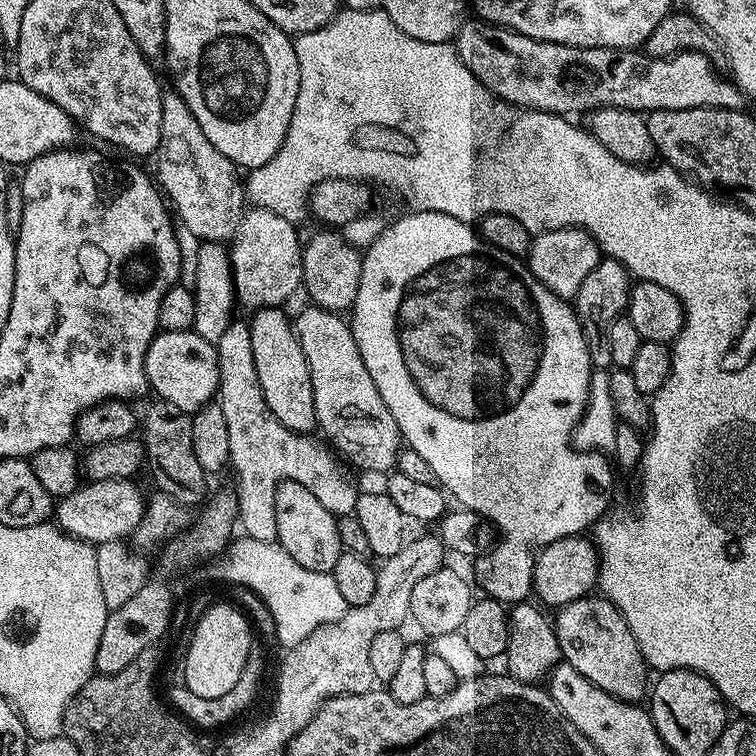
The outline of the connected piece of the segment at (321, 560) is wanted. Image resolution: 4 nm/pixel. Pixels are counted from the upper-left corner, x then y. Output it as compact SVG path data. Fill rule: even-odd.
M291 482L280 485L276 493L276 540L306 570L331 572L342 551L336 521L337 517L306 486Z

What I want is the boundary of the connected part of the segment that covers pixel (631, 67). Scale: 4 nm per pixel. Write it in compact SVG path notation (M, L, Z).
M479 18L465 19L464 25L460 27L460 31L456 34L454 47L458 58L462 58L462 62L466 66L466 70L470 70L470 74L474 74L474 78L478 78L478 82L482 82L482 86L486 86L491 90L492 95L497 96L499 100L503 100L506 104L515 104L517 108L533 108L539 112L555 112L557 116L568 116L572 112L585 112L590 114L598 108L625 108L631 112L647 114L654 110L694 110L695 108L725 108L726 110L741 110L745 107L746 97L727 75L719 76L717 69L711 60L707 60L701 52L676 52L673 56L650 56L643 50L633 50L630 48L579 48L578 46L570 46L569 44L555 44L554 42L546 42L545 40L535 40L526 34L516 32L513 28L502 28L495 24L490 24L486 20Z

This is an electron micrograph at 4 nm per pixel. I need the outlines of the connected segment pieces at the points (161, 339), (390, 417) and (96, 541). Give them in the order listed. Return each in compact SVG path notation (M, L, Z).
M195 330L186 332L161 332L150 342L144 359L149 389L159 399L178 406L189 414L197 412L217 395L220 387L220 371L216 357L216 345L202 338Z
M315 306L307 307L294 316L294 327L296 340L302 346L302 354L306 354L306 366L310 370L310 382L314 390L316 422L319 431L324 431L323 439L353 469L361 473L362 471L387 473L395 469L396 457L402 451L398 422L394 422L394 414L390 414L386 402L382 402L382 394L378 394L378 386L374 386L374 378L370 378L370 370L366 370L366 362L362 362L362 354L358 350L358 342L354 342L352 337L349 321L341 313L328 312L325 308Z
M131 478L81 483L55 505L55 523L61 531L93 546L131 537L138 522L142 522L146 503L145 493L140 493L136 482Z

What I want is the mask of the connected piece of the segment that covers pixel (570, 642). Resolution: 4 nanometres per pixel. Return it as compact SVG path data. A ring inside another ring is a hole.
M589 594L562 605L555 613L554 627L563 663L574 666L574 670L578 670L578 674L582 674L582 678L594 682L594 686L606 690L606 694L610 694L614 698L629 702L643 701L643 696L645 699L650 688L648 680L650 669L644 663L644 655L630 630L630 626L626 626L622 614L609 600L605 600L603 595Z

